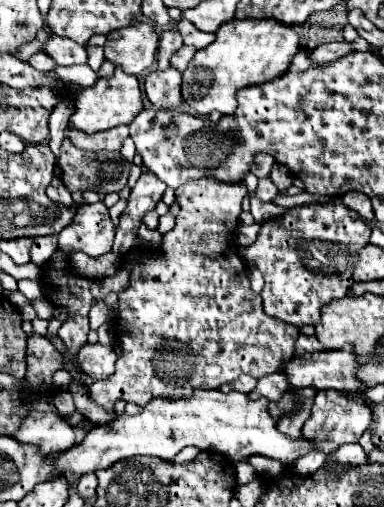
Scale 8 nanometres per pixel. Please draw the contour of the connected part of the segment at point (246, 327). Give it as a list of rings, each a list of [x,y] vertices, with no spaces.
[[[212,178],[186,182],[176,190],[180,214],[176,216],[174,230],[162,236],[162,244],[154,252],[124,262],[130,268],[130,282],[128,288],[118,294],[116,312],[116,336],[122,354],[116,360],[116,372],[106,380],[96,380],[92,384],[90,392],[98,406],[112,410],[114,402],[120,398],[138,404],[140,408],[154,398],[188,398],[194,390],[216,390],[222,384],[236,380],[240,374],[264,378],[282,370],[282,366],[292,360],[300,330],[264,314],[262,298],[252,292],[246,264],[234,242],[246,194],[248,188],[244,184],[224,184]]]

